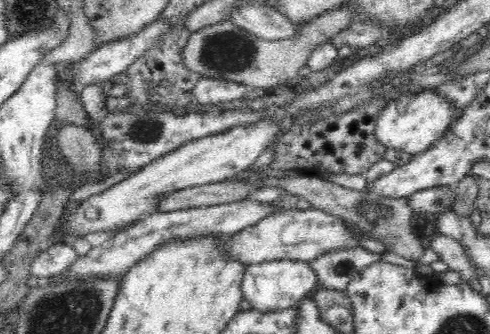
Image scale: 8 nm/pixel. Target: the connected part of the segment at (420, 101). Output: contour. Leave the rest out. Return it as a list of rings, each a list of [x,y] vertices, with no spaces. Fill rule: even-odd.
[[[436,89],[410,92],[390,101],[378,116],[375,136],[384,147],[394,147],[411,155],[426,151],[449,129],[454,117],[454,104],[440,96]]]

